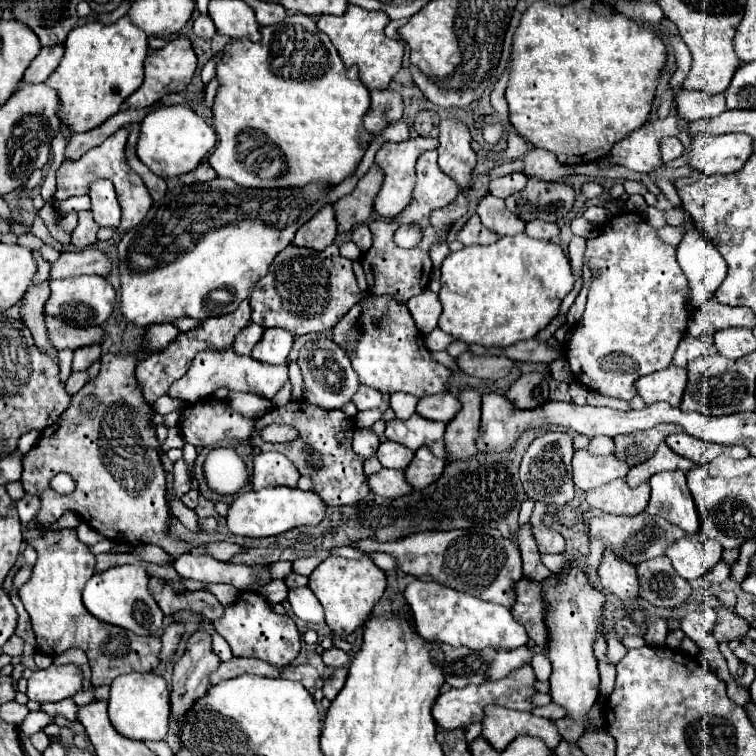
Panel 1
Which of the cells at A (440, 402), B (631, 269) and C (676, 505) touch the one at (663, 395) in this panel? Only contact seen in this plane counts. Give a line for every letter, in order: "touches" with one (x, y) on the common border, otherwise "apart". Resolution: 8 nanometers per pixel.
A: apart
B: touches (646, 375)
C: apart

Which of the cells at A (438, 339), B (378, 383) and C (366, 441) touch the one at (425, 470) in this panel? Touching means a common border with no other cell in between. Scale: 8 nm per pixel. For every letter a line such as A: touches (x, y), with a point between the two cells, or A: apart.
A: apart
B: apart
C: apart

